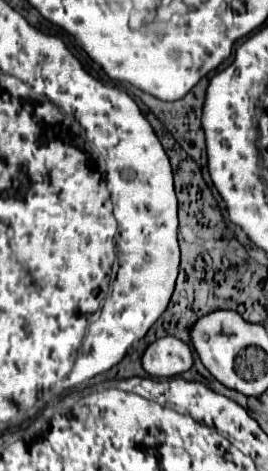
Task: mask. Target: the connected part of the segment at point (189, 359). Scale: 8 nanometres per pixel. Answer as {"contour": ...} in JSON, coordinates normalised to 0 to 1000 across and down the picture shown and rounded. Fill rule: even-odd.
{"contour":[[[608,715],[563,728],[534,754],[534,783],[563,800],[653,800],[720,779],[720,745],[660,715]]]}

